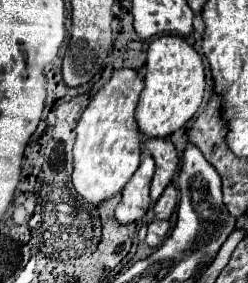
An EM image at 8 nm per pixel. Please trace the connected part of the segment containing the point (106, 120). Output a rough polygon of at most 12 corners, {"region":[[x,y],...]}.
{"region":[[116,71],[78,121],[72,185],[92,205],[140,165],[144,81]]}

